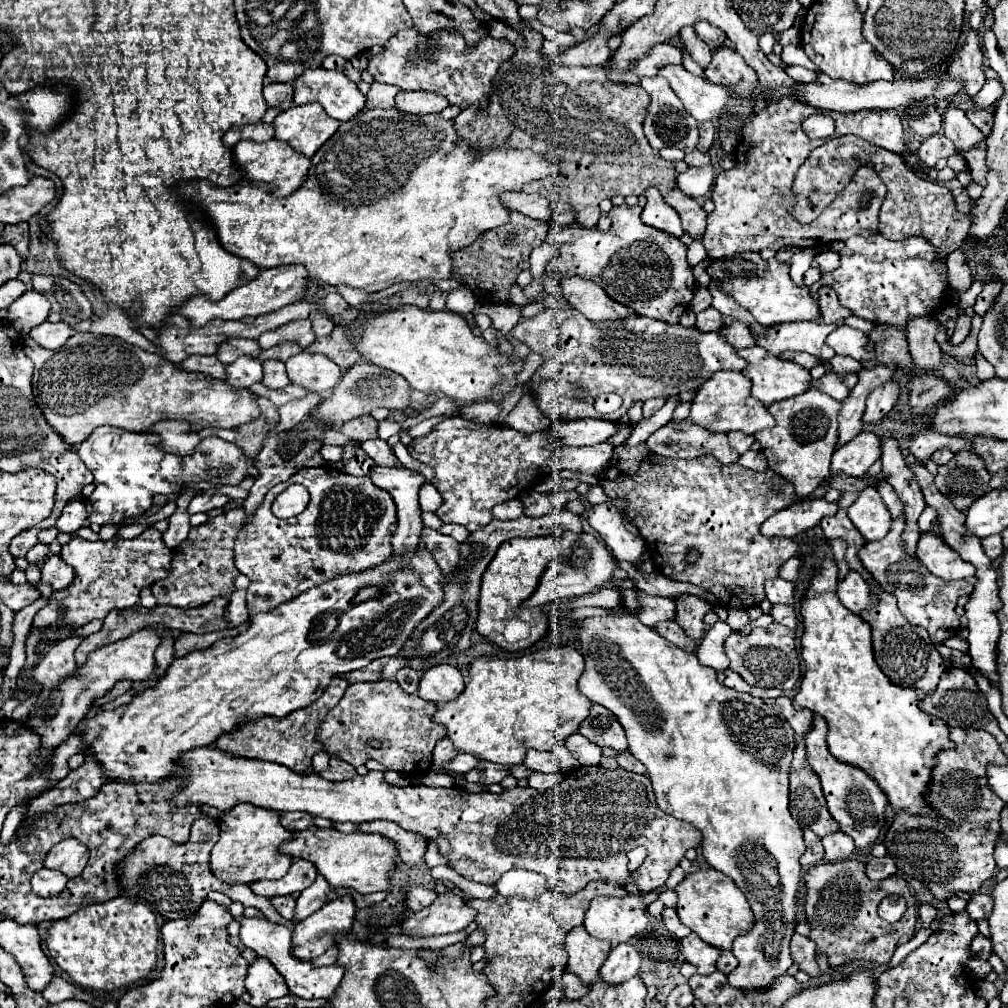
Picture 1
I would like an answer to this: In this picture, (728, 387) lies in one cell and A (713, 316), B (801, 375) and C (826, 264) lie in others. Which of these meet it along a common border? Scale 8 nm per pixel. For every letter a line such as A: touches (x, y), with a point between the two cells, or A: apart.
A: apart
B: touches (750, 390)
C: apart

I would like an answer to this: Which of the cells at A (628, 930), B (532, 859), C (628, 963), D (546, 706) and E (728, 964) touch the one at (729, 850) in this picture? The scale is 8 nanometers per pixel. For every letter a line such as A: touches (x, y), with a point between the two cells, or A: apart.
A: apart
B: touches (670, 814)
C: apart
D: touches (580, 676)
E: touches (736, 959)

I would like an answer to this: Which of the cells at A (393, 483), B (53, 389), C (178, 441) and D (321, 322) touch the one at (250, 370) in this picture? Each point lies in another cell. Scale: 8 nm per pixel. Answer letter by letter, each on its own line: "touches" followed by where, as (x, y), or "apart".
A: apart
B: touches (234, 386)
C: apart
D: apart

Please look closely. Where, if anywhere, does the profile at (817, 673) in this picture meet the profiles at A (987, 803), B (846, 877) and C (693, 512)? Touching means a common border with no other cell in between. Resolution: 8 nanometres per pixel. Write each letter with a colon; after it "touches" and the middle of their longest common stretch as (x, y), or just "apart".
A: touches (934, 765)
B: apart
C: apart

